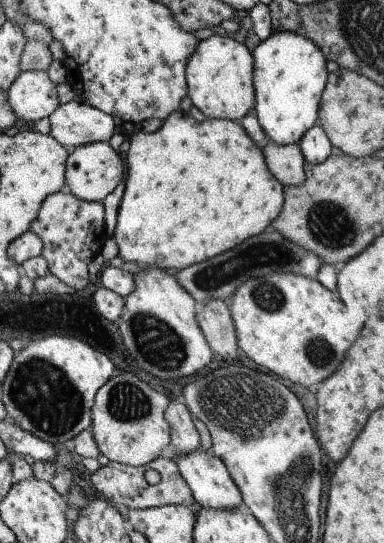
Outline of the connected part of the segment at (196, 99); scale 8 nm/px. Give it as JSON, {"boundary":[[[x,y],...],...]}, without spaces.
{"boundary":[[[214,34],[208,39],[201,40],[194,49],[189,63],[187,63],[186,82],[189,84],[189,94],[192,105],[198,107],[206,118],[216,120],[241,121],[255,105],[253,85],[254,59],[249,48],[235,39]]]}

